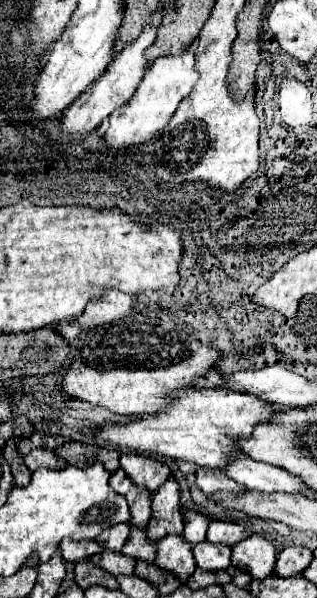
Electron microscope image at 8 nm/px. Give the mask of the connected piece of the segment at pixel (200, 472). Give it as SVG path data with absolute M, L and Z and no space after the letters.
M198 468L196 472L196 484L198 488L206 494L212 496L214 492L242 492L244 488L240 484L234 484L234 480L226 480L226 476L222 476L220 468Z

